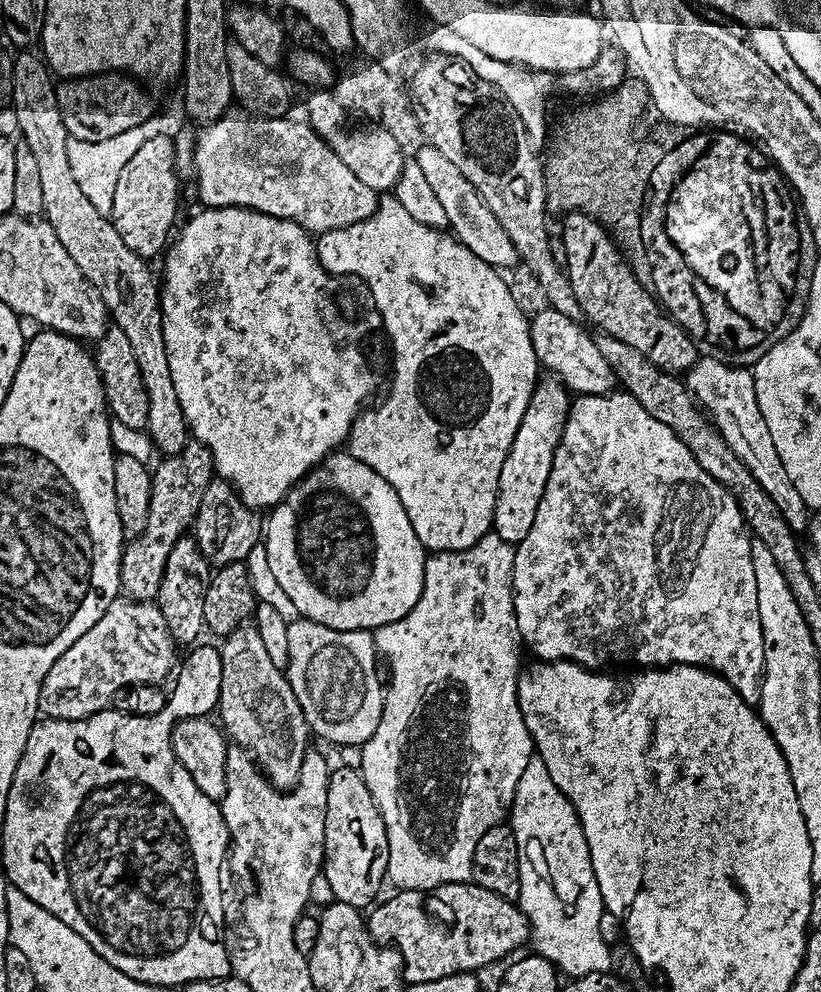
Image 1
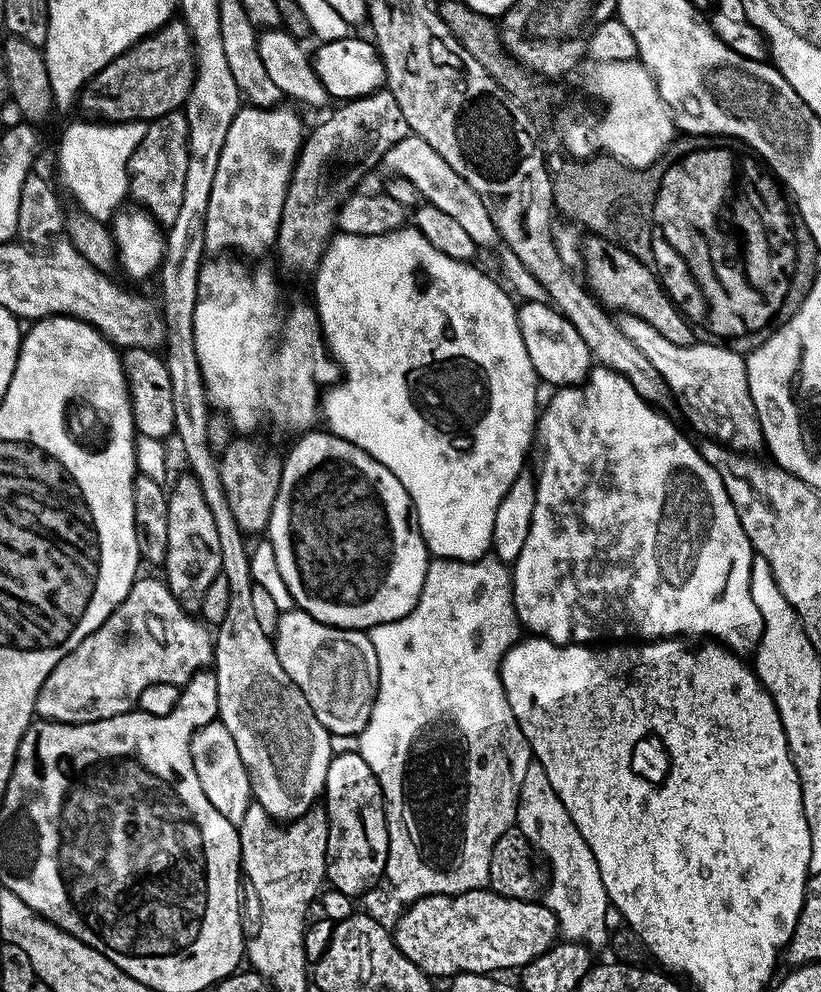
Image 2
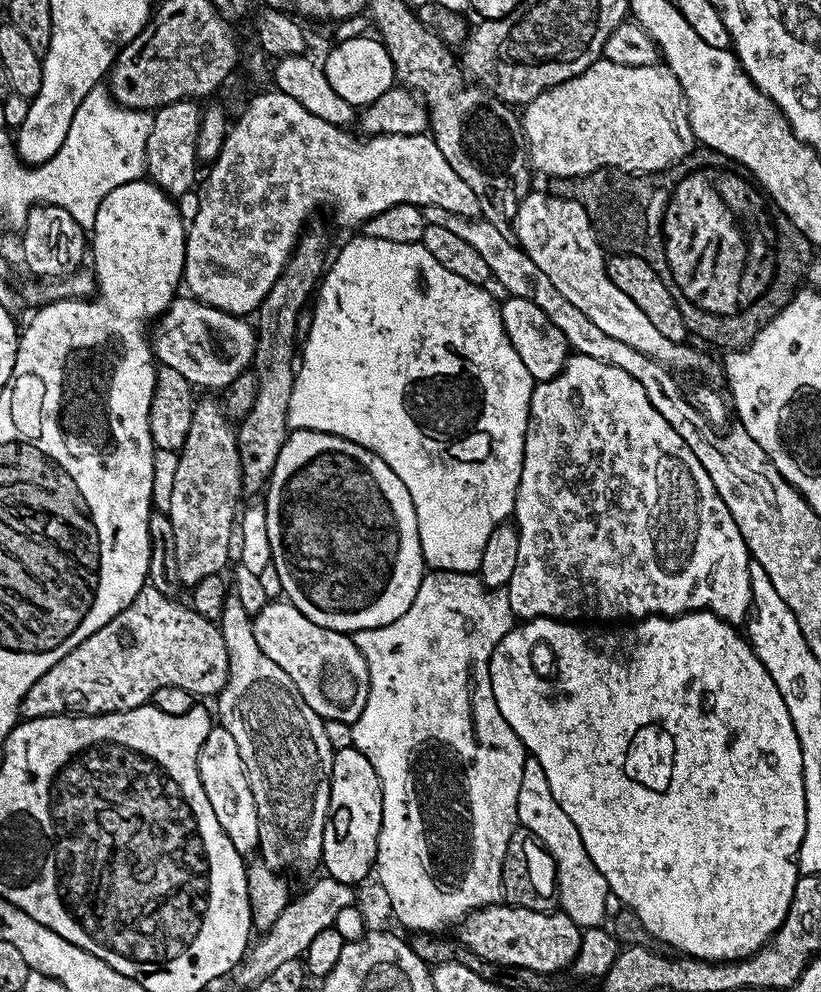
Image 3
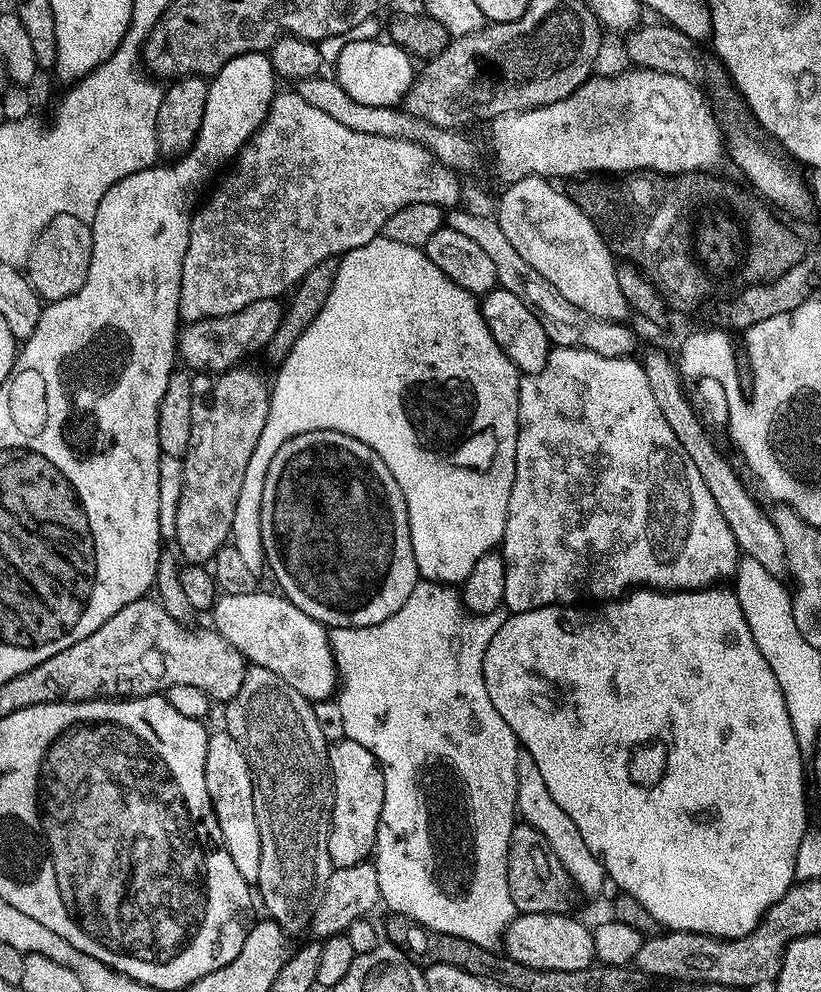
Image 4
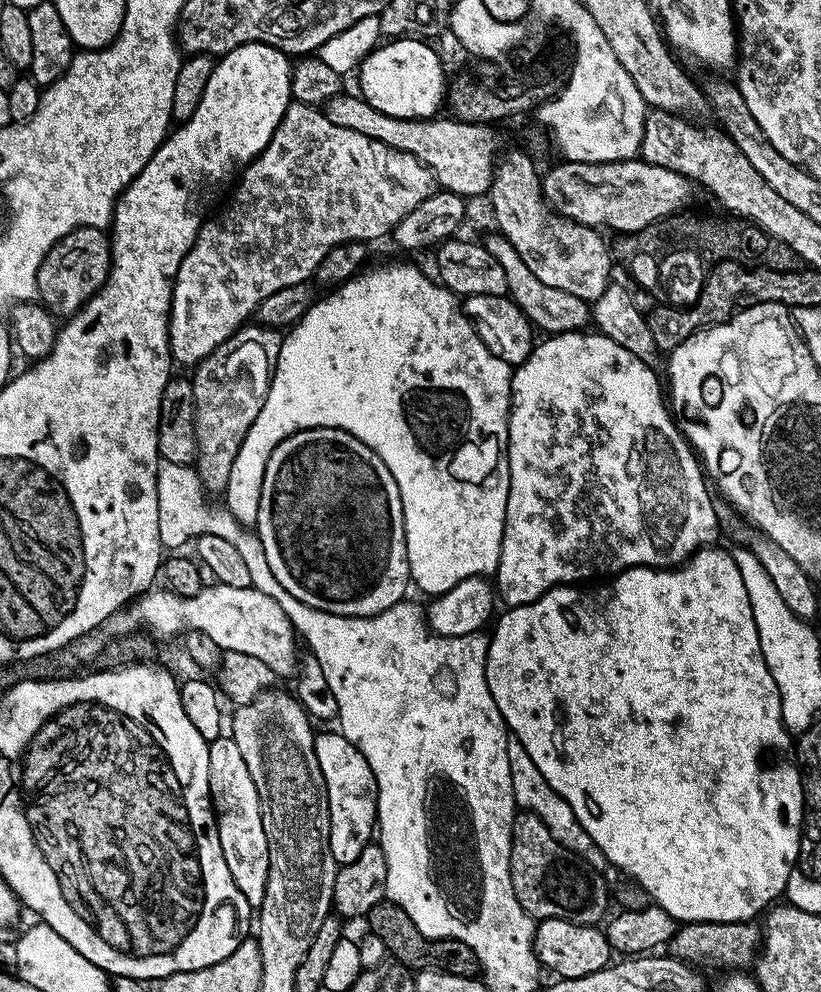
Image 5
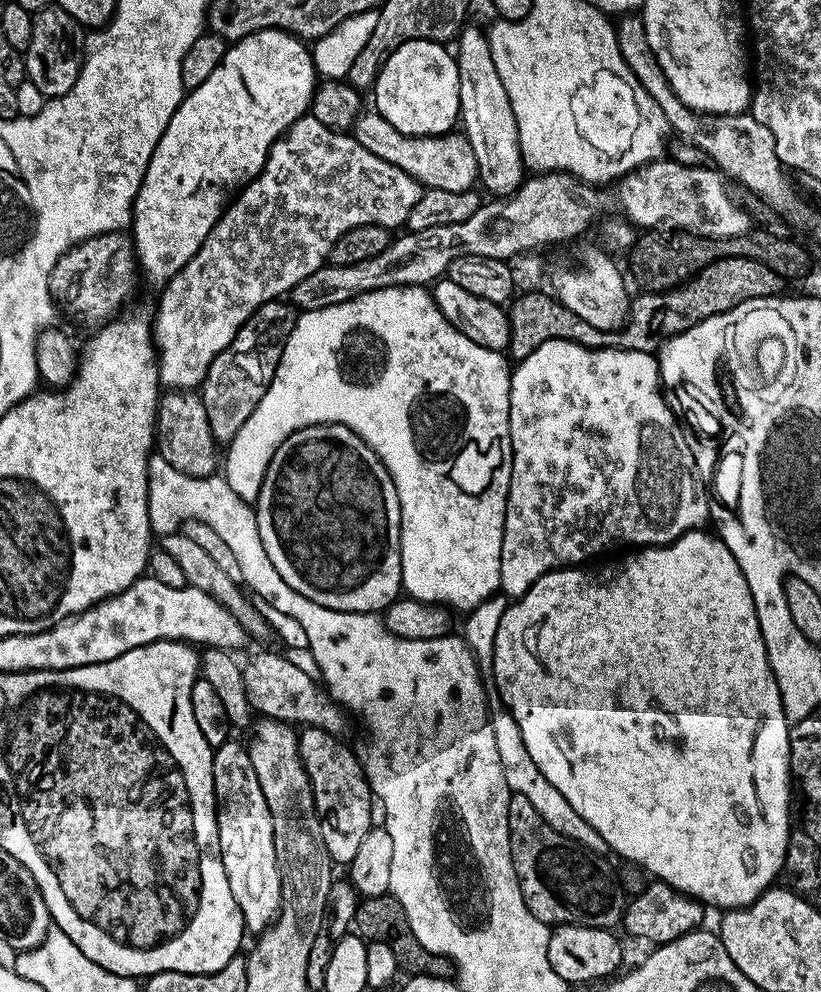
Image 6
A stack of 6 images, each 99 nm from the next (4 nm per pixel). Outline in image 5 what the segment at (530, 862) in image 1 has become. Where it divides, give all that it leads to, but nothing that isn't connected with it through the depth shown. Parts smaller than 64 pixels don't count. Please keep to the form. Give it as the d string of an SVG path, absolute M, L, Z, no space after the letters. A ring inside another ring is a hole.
M509 739L508 753L510 754L510 782L514 786L514 798L517 805L521 809L533 812L538 818L542 818L542 822L548 827L552 837L569 852L587 860L593 866L603 865L605 858L598 850L594 838L590 838L590 834L582 830L574 810L570 810L570 806L553 790L550 782L542 778L542 770L538 770L538 766L534 766L534 758L526 754L526 746L522 746L520 740Z

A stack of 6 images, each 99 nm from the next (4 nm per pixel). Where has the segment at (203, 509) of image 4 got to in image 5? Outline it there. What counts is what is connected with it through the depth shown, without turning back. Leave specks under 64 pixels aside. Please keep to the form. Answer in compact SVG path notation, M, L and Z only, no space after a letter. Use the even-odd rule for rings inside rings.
M244 326L231 336L227 342L218 345L205 360L195 365L190 379L194 390L194 406L196 407L196 473L209 493L223 493L230 482L230 470L234 466L234 458L238 458L238 450L250 430L254 426L254 418L262 410L268 397L270 383L270 361L275 362L280 353L281 333L267 326Z

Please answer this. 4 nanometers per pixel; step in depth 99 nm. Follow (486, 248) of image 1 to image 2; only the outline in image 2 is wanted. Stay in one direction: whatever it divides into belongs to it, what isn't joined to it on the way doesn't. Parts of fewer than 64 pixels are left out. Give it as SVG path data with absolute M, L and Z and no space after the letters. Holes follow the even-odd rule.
M411 134L402 138L402 142L395 144L384 155L382 164L383 167L393 168L391 171L395 175L414 182L414 186L427 203L433 204L438 210L446 210L450 218L455 218L462 225L462 230L466 230L466 234L474 238L477 249L484 250L500 240L500 232L494 226L483 198L474 190L470 190L468 183L458 174L454 174L448 163L422 138Z

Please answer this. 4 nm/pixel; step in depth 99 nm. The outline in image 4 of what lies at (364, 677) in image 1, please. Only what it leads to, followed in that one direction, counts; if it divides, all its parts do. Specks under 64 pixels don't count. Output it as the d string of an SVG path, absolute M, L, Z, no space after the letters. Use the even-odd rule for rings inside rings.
M257 590L250 594L221 595L210 612L210 617L216 623L213 624L215 631L226 638L226 642L230 642L237 652L241 652L245 661L274 670L278 678L290 682L290 686L294 686L294 690L298 690L298 694L302 694L308 701L324 700L338 688L336 660L328 641L329 629L310 618L310 614L298 610L298 606L284 599L283 595L272 592Z

